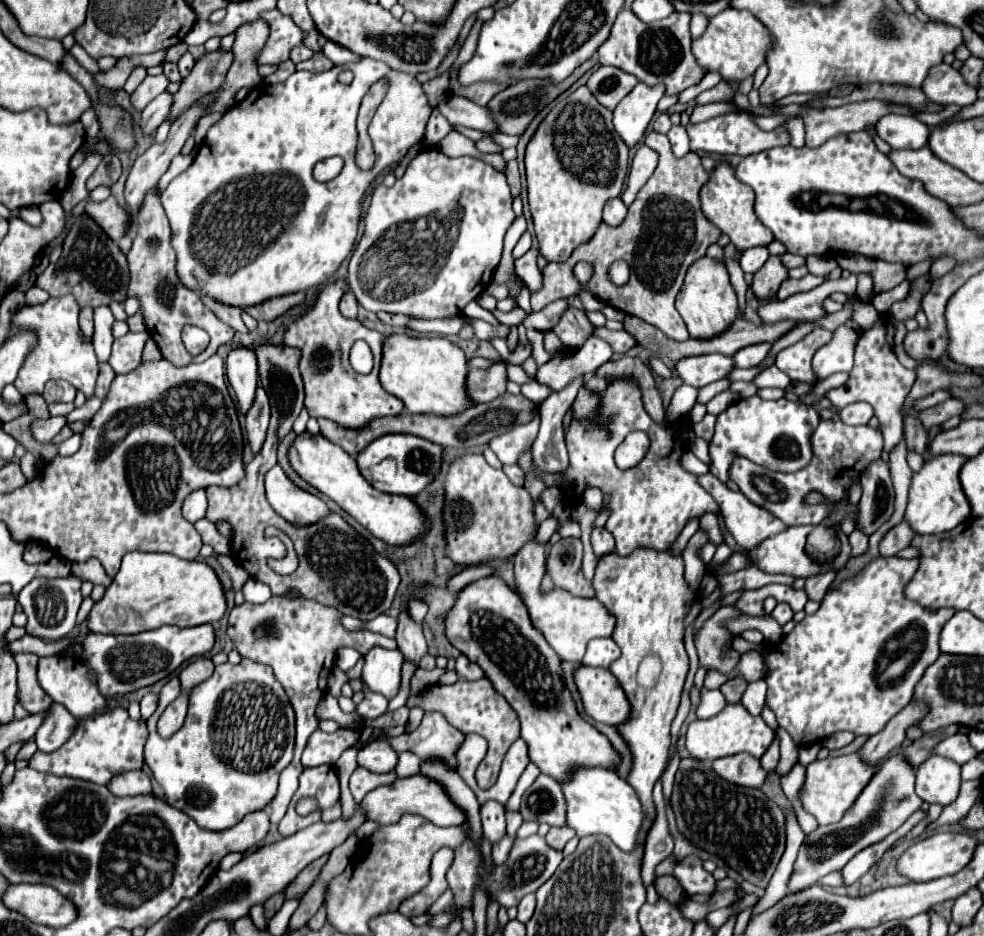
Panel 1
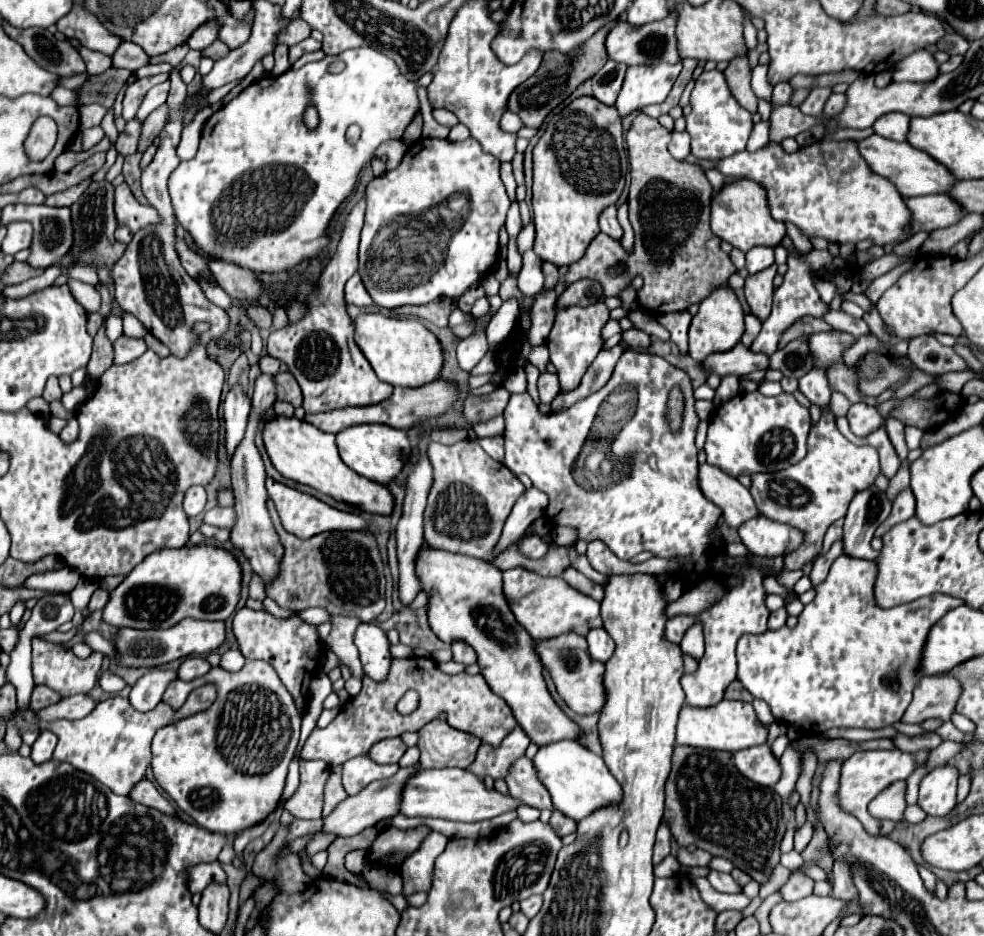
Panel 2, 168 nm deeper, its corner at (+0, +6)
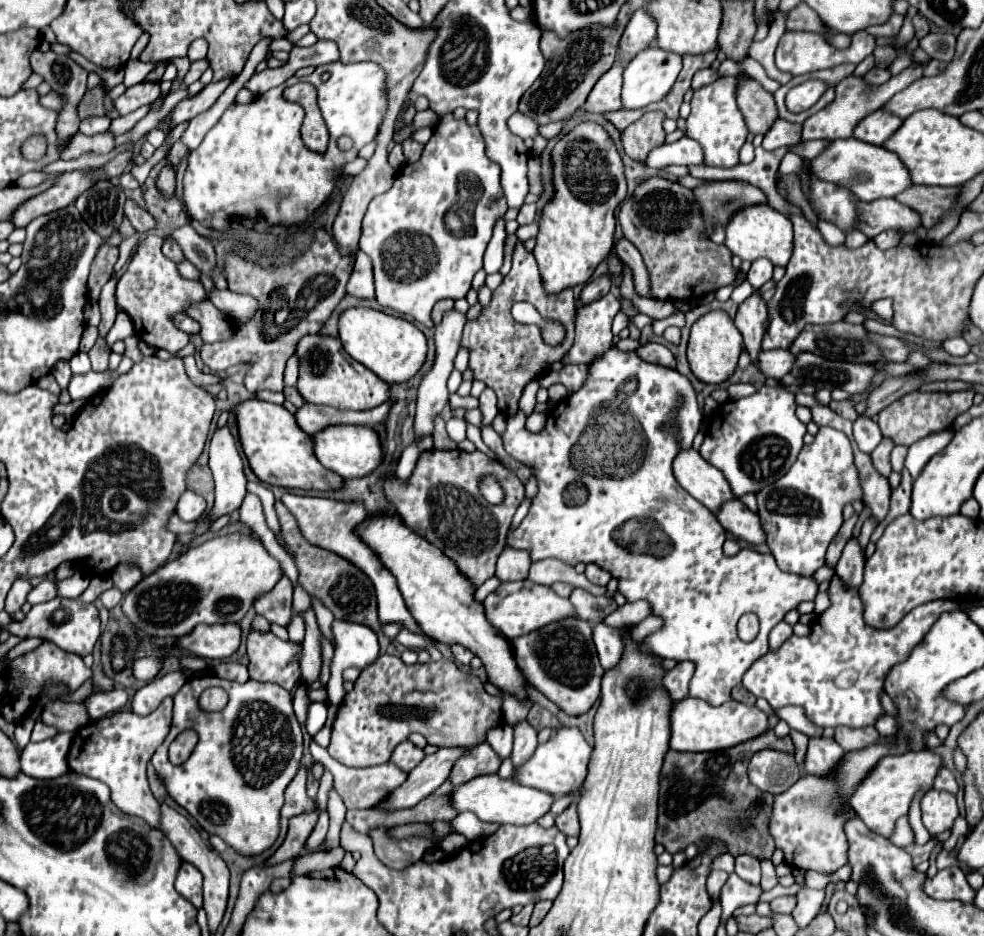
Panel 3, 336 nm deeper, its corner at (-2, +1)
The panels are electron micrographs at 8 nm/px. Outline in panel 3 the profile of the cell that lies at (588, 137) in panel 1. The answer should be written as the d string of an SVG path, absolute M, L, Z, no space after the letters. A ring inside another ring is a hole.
M582 122L558 140L552 158L556 194L542 212L534 248L546 294L584 286L590 280L596 266L612 252L616 232L614 210L626 198L622 158L606 130L596 122Z

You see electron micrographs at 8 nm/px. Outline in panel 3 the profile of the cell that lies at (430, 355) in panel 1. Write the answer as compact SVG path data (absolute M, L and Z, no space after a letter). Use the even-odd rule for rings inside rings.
M364 306L346 308L338 320L338 338L344 350L368 370L376 372L384 382L406 382L410 380L426 360L426 338L408 320Z

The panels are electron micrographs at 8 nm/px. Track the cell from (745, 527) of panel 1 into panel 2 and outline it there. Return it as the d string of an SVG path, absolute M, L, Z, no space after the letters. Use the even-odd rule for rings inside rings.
M700 465L700 487L712 503L722 509L722 517L732 529L740 529L746 521L760 517L760 511L750 495L750 491L738 483L736 477L720 471L714 465Z

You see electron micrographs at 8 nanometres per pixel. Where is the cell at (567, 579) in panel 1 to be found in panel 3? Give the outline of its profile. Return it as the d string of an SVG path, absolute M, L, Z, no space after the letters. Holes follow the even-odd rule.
M576 588L572 592L570 602L576 610L576 616L586 620L586 622L592 622L592 624L600 624L608 614L616 612L616 608L618 608L612 598L592 596L590 592L586 592L582 588Z

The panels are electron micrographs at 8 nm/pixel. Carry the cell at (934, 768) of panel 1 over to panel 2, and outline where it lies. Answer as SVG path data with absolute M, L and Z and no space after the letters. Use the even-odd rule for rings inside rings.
M950 763L932 769L920 781L920 797L918 805L934 817L948 815L956 805L956 781L958 769Z

